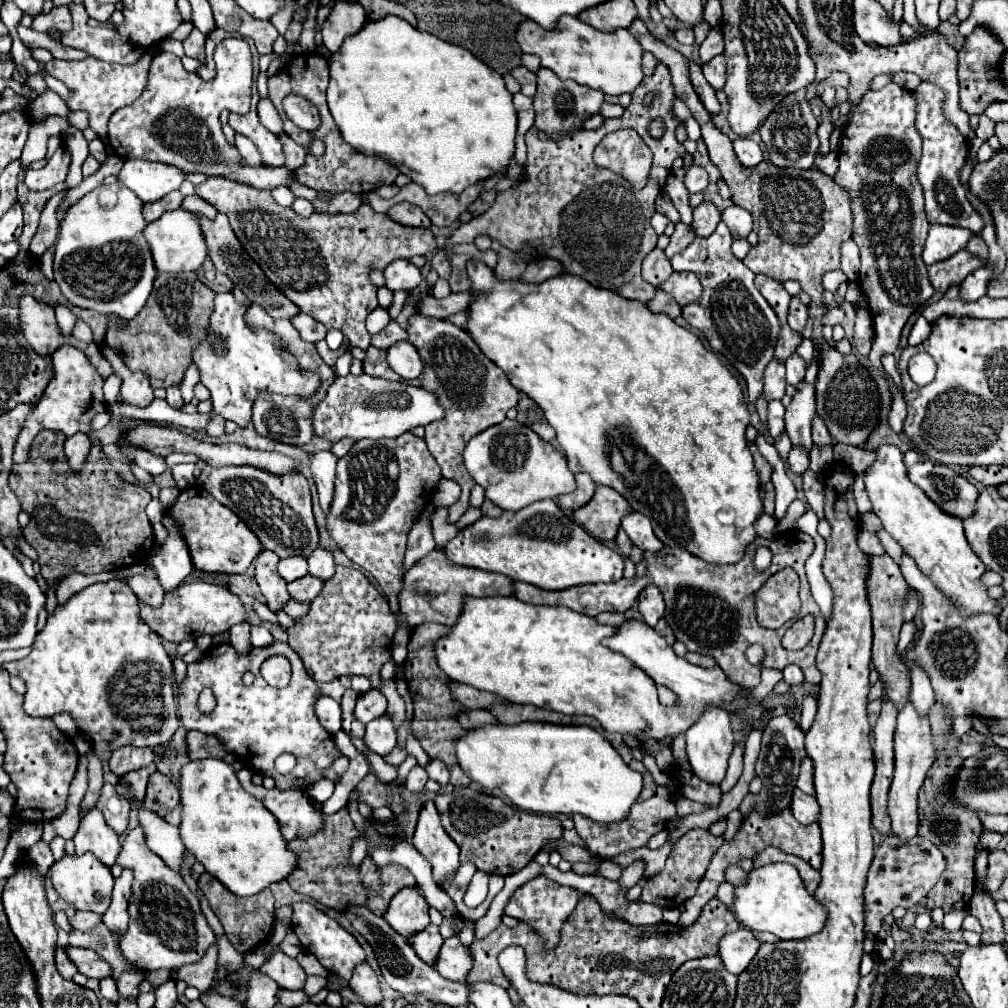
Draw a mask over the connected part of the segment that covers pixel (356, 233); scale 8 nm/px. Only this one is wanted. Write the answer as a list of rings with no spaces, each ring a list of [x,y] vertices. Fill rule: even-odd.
[[[208,177],[202,185],[196,187],[196,195],[208,201],[218,209],[218,213],[228,215],[230,227],[236,233],[238,241],[246,249],[246,253],[258,263],[258,267],[266,273],[266,277],[290,299],[294,301],[302,313],[314,317],[324,323],[328,329],[340,329],[344,337],[348,337],[352,347],[368,349],[370,333],[366,331],[366,317],[370,311],[378,307],[376,291],[378,287],[370,281],[372,269],[384,269],[394,259],[410,259],[414,255],[432,255],[438,251],[436,239],[430,229],[406,227],[392,221],[388,215],[372,211],[370,205],[362,203],[358,211],[350,215],[328,215],[328,213],[312,213],[308,219],[294,213],[294,209],[280,207],[270,191],[254,189],[236,181],[228,181],[224,177]]]

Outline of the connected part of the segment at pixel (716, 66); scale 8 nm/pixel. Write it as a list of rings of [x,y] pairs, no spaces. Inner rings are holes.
[[[724,55],[714,57],[708,65],[702,67],[704,69],[704,77],[710,83],[710,87],[714,91],[722,91],[724,83],[726,83],[726,65],[724,65]]]

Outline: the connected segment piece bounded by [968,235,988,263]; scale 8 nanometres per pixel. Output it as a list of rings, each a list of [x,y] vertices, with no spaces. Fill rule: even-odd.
[[[974,235],[974,237],[972,237],[972,241],[968,243],[968,251],[972,251],[972,253],[980,255],[980,259],[982,259],[984,263],[988,263],[988,249],[986,249],[986,243],[984,243],[978,235]]]

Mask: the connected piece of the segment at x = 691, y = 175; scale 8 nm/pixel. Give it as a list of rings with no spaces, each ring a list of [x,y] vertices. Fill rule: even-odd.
[[[690,163],[690,165],[684,165],[686,169],[686,175],[684,175],[684,185],[690,193],[696,193],[696,191],[704,191],[708,187],[708,173],[704,167],[696,165],[696,163]]]

